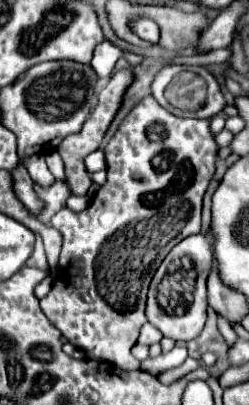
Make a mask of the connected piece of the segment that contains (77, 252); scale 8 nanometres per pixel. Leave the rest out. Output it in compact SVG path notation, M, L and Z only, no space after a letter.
M149 95L137 107L133 107L133 111L125 117L125 121L119 125L117 133L113 135L113 139L105 147L107 183L97 191L97 195L91 199L89 207L85 211L81 211L81 213L75 213L69 207L63 207L59 213L53 215L51 225L63 235L63 249L61 249L61 257L59 257L59 273L57 273L57 277L53 281L53 289L49 291L49 295L45 299L41 299L41 309L49 317L49 321L63 333L63 337L67 337L67 341L71 345L75 345L77 349L83 349L89 359L103 359L103 361L121 365L121 369L139 369L139 361L131 355L131 347L137 343L139 329L147 321L147 317L145 317L145 301L147 301L149 283L151 283L157 267L161 265L161 261L167 257L167 253L181 239L201 231L201 203L203 203L203 193L207 191L207 185L209 185L211 177L215 175L217 151L219 151L219 147L217 147L215 135L213 135L213 131L209 127L209 119L181 119L181 117L175 117L173 113L163 109L153 95Z

